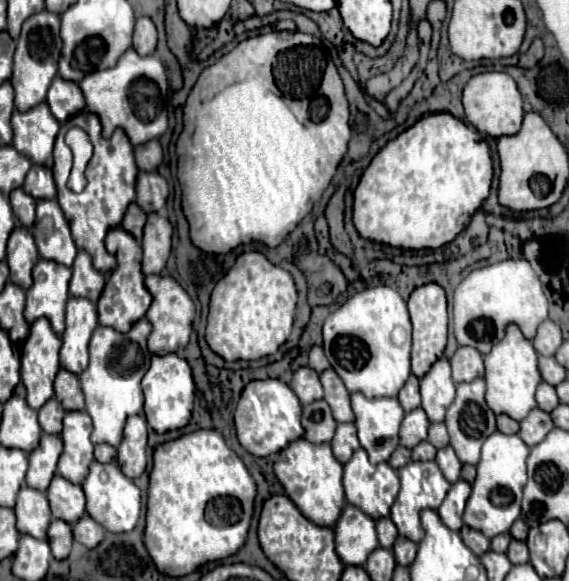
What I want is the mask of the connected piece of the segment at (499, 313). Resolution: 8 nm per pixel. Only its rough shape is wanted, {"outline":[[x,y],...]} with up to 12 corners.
{"outline":[[526,260],[472,270],[454,290],[460,346],[526,338],[548,300]]}

